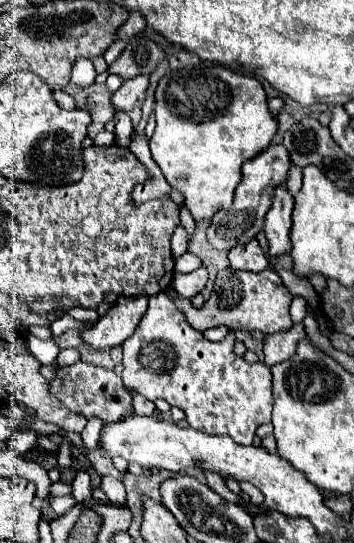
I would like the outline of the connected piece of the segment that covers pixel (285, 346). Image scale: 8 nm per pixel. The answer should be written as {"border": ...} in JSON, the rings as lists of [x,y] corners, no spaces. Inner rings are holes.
{"border":[[[293,324],[291,330],[287,332],[279,332],[279,334],[267,334],[265,336],[265,364],[273,366],[277,362],[285,362],[295,354],[295,348],[299,344],[299,340],[307,338],[303,324]]]}

